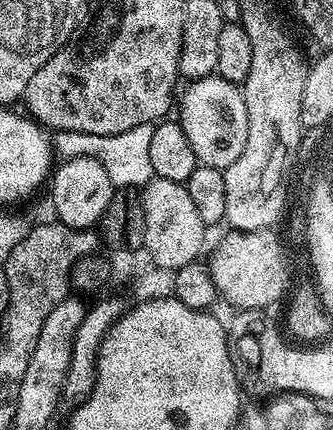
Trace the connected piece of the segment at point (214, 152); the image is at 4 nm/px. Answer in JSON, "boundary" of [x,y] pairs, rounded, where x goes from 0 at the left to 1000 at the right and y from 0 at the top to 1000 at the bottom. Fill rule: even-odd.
{"boundary":[[[661,177],[589,181],[532,237],[532,281],[556,307],[601,386],[646,386],[673,398],[712,372],[736,340],[745,286],[730,212],[709,193]]]}

